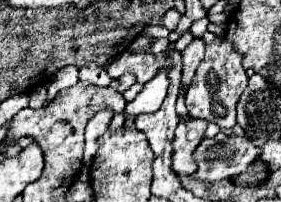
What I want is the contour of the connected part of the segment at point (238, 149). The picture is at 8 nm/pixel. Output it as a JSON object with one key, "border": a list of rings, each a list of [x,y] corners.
{"border":[[[230,135],[222,143],[216,139],[204,139],[198,145],[198,151],[194,151],[194,159],[198,163],[194,177],[210,183],[238,177],[260,157],[260,153],[262,149],[256,147],[248,137]]]}

